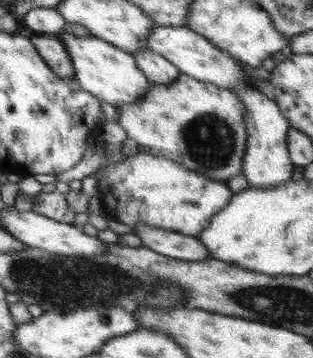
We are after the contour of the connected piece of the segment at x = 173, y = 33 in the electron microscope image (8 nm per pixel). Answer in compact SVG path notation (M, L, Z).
M154 27L150 31L148 41L145 41L145 47L154 53L159 53L182 73L198 81L210 82L226 89L245 88L246 86L256 88L252 84L252 78L242 70L241 61L237 57L232 57L229 53L218 49L208 39L186 27Z

